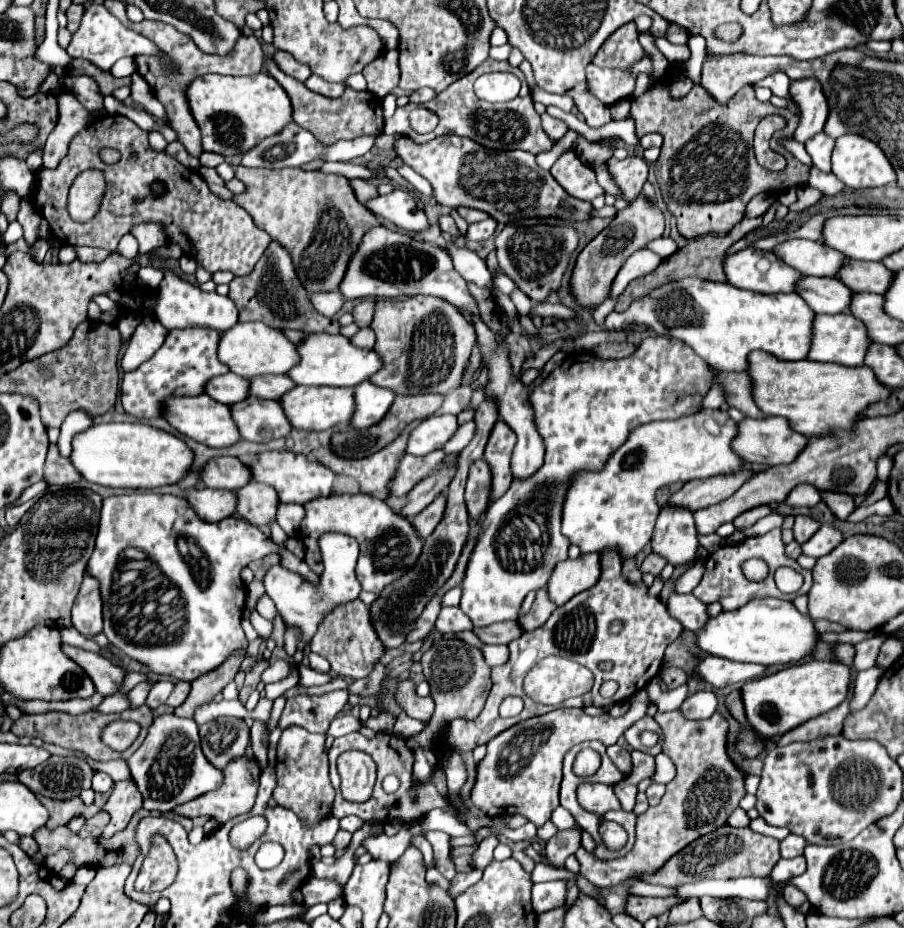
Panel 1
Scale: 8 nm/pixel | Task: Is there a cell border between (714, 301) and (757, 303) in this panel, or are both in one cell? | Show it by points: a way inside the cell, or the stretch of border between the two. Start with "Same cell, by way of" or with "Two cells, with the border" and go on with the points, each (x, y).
Same cell, by way of (751, 309)

